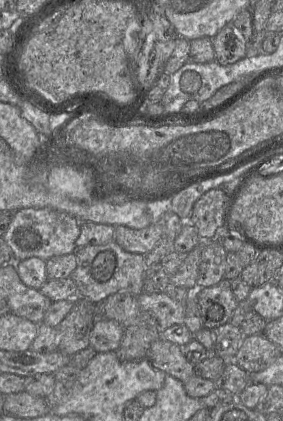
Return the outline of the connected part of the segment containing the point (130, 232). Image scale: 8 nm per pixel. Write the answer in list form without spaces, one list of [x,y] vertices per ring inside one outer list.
[[[159,221],[152,222],[143,229],[127,226],[115,226],[114,242],[130,253],[145,255],[149,253],[162,237],[162,225]]]

